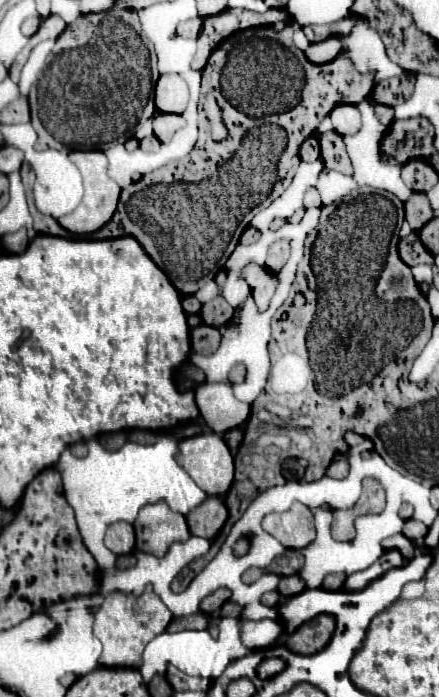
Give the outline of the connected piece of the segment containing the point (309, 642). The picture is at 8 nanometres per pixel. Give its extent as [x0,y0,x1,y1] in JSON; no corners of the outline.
[286,614,336,654]

